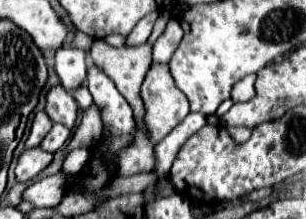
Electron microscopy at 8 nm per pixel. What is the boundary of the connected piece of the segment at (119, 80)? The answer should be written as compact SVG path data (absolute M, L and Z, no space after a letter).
M95 40L89 50L91 60L99 68L103 68L109 78L113 78L119 92L125 96L125 100L129 100L129 106L133 108L133 116L137 122L141 122L143 116L139 86L151 66L151 50L153 46L149 42L139 46L113 48L105 40Z

